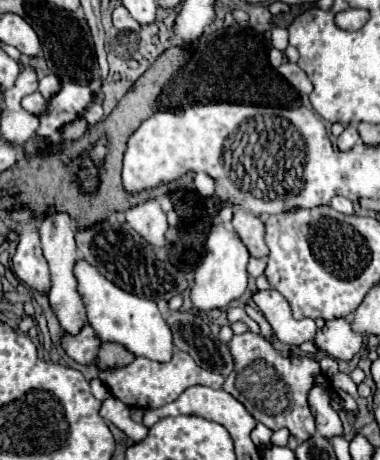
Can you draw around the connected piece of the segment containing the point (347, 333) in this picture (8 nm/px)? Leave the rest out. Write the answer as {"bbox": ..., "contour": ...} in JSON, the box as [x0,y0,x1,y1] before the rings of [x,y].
{"bbox":[314,320,362,362],"contour":[[[328,320],[326,326],[316,332],[314,346],[330,358],[348,362],[362,348],[362,336],[350,330],[348,320]]]}

